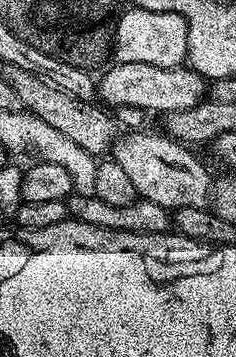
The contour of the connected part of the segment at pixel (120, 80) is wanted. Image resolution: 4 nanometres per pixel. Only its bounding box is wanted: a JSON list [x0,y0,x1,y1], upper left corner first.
[97,62,207,113]

